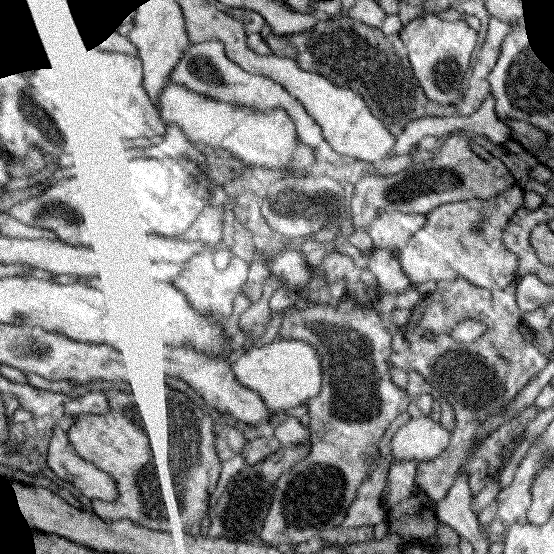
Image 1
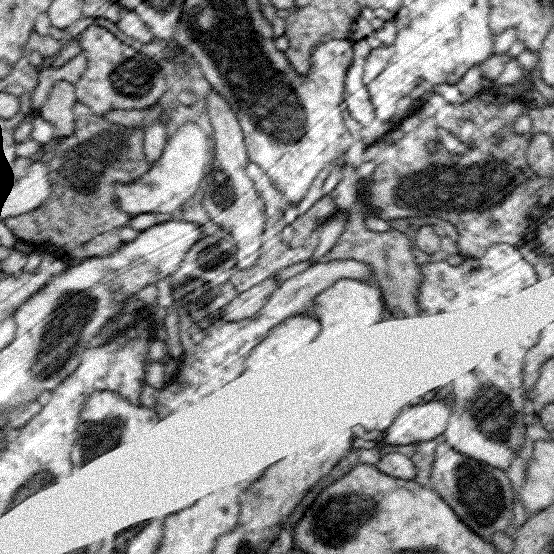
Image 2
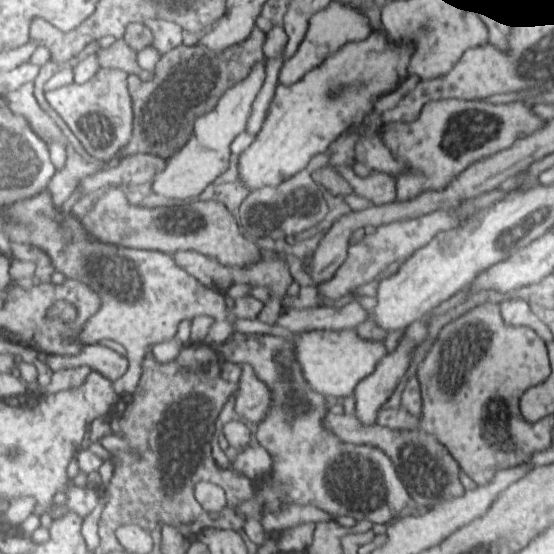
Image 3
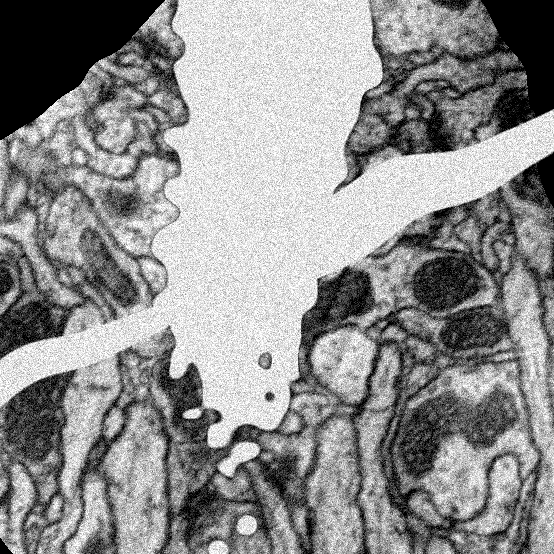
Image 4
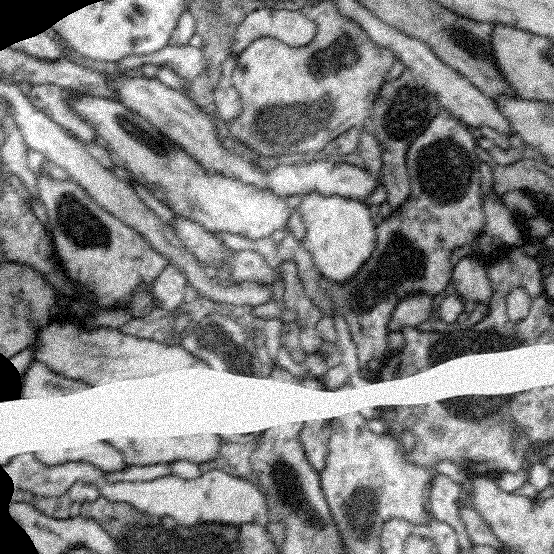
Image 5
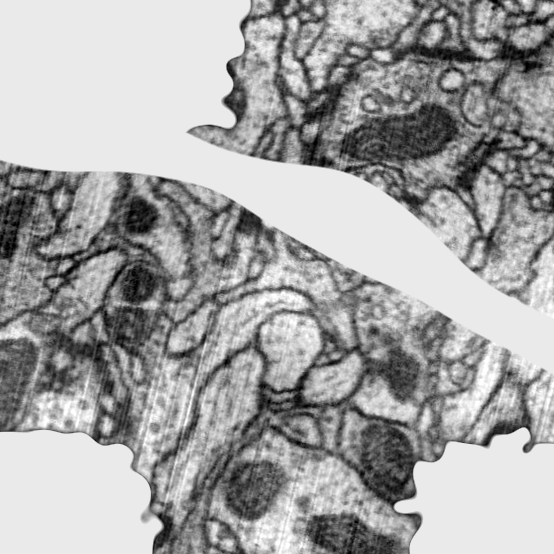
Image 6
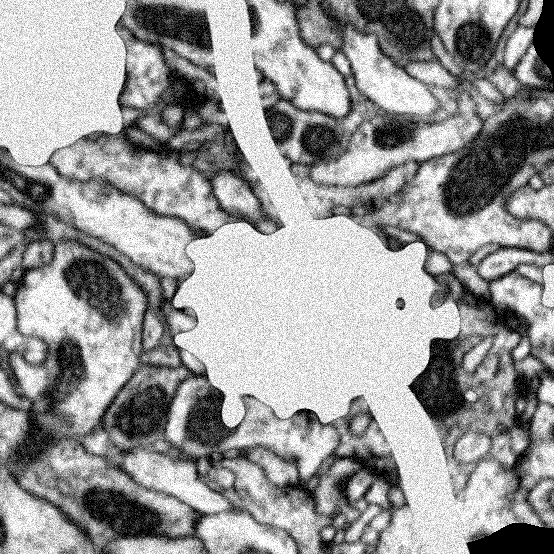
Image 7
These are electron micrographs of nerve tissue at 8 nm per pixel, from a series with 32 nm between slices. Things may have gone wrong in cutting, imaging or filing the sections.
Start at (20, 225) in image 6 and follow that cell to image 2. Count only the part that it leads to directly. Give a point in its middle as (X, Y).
(80, 219)

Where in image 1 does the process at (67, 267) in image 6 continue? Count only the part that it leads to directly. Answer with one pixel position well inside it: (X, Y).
(205, 69)

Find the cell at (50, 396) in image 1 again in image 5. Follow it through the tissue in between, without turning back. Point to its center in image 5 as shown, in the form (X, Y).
(189, 62)

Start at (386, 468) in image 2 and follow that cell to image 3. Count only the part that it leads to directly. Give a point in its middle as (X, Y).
(410, 397)

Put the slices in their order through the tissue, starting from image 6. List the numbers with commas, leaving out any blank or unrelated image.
6, 2, 7, 3, 5, 4, 1

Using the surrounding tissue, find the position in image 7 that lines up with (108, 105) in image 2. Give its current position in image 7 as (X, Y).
(443, 22)

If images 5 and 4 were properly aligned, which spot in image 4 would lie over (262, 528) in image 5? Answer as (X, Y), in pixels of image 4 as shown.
(68, 288)

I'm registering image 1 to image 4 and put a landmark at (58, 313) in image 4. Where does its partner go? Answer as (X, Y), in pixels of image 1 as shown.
(397, 123)

